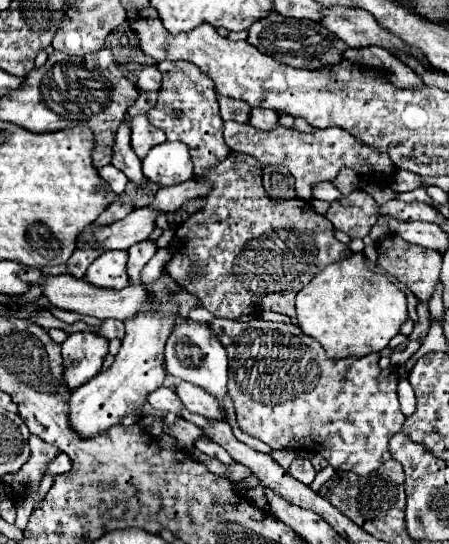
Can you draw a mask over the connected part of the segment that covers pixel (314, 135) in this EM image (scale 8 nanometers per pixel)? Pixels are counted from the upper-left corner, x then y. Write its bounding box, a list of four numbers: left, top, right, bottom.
[224,120,396,200]

